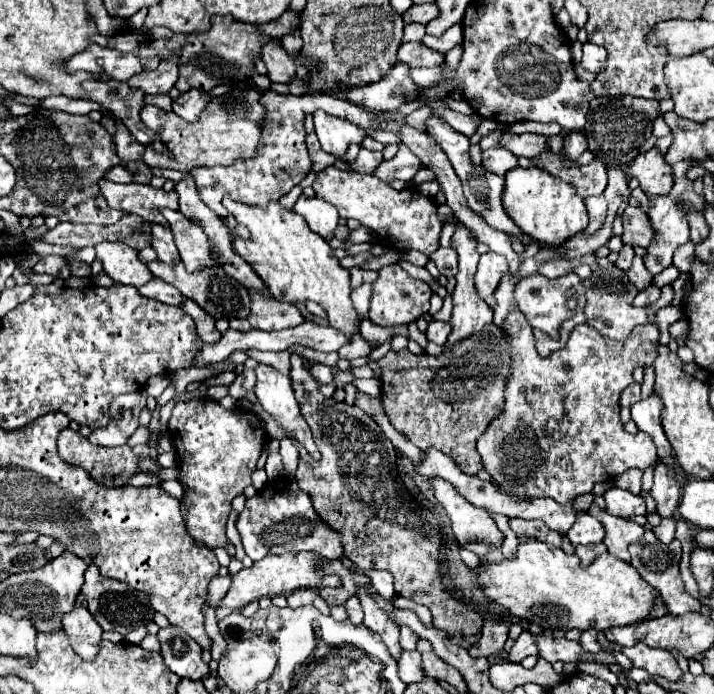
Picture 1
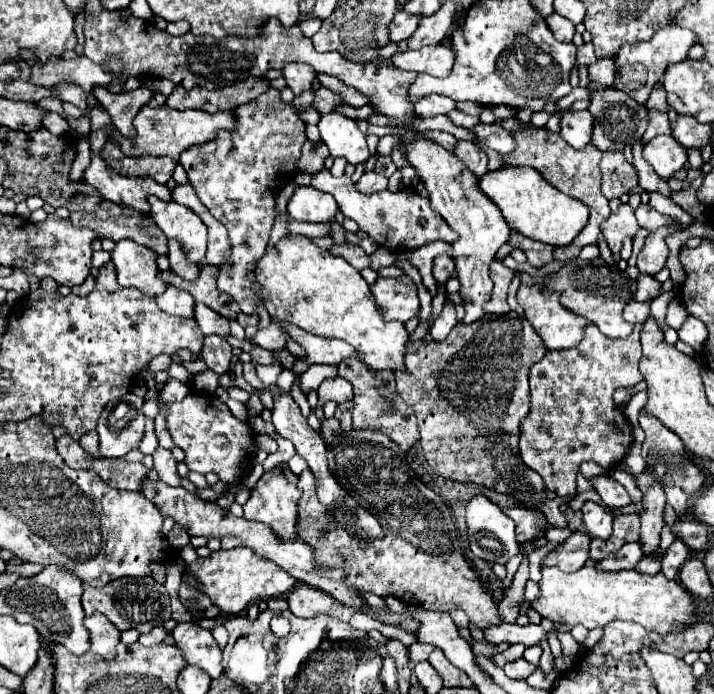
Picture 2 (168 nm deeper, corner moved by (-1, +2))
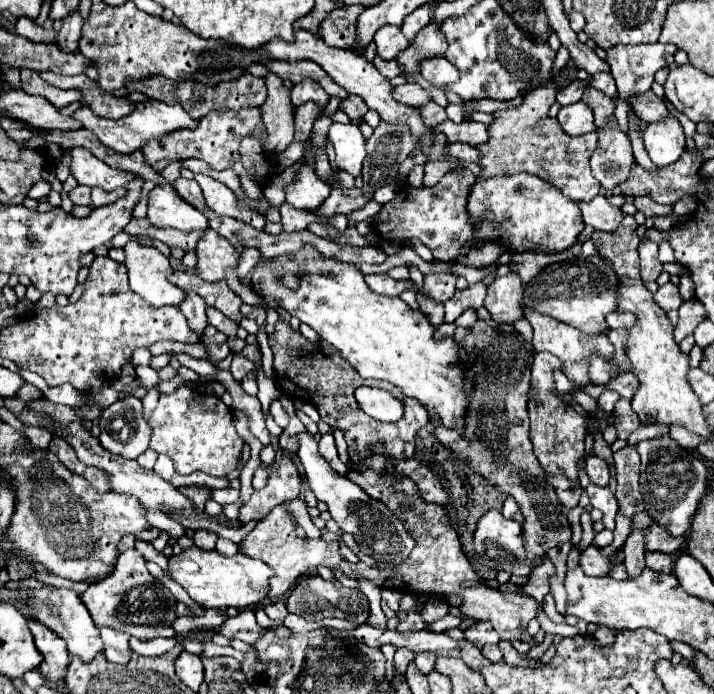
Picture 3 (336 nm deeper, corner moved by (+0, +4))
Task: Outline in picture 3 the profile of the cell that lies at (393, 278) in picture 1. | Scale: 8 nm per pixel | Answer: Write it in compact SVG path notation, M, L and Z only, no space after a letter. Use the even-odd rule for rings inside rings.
M387 273L381 275L367 275L367 285L371 291L379 293L379 295L387 295L387 297L399 297L403 291L413 291L415 283L411 279L407 281L397 281L393 277L389 277Z

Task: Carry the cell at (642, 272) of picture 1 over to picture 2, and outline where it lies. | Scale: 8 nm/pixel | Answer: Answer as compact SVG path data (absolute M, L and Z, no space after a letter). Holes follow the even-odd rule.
M640 275L640 279L638 279L638 291L636 291L634 299L636 301L652 301L652 299L656 299L660 295L660 287L662 285L654 277Z

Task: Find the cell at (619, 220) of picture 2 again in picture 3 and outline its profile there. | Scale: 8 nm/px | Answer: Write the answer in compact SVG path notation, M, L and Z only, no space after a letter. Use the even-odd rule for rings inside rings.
M597 195L589 203L579 203L579 209L585 225L591 225L597 231L613 233L623 219L623 211L619 207L613 207L605 195Z

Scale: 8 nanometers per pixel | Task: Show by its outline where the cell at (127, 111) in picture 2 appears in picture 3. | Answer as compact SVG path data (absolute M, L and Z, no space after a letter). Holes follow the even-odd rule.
M41 73L41 77L51 83L57 85L61 89L71 89L71 87L79 87L83 93L83 101L91 107L93 113L107 117L107 119L123 119L127 117L135 103L129 97L115 97L111 93L105 93L99 89L99 85L95 81L91 81L87 75L73 75L73 77L65 77L65 75L55 75L55 73Z

